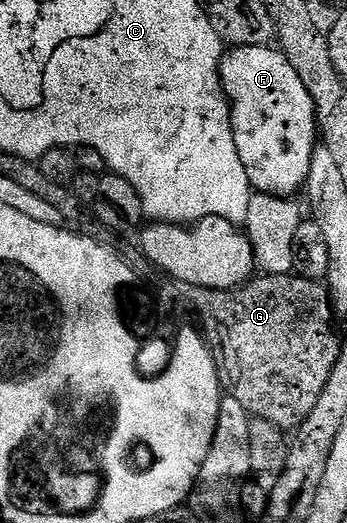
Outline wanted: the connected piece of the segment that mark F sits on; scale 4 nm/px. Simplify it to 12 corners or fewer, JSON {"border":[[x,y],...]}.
{"border":[[229,48],[220,81],[242,167],[287,198],[316,108],[279,48]]}

